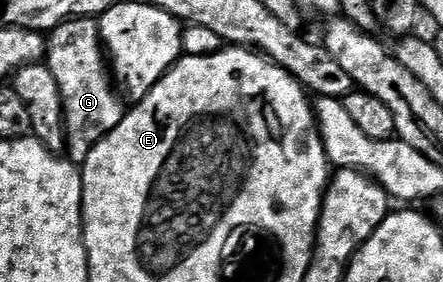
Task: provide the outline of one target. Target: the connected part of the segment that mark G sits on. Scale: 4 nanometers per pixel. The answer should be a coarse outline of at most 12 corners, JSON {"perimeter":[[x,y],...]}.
{"perimeter":[[99,24],[46,36],[66,158],[89,157],[125,114]]}

